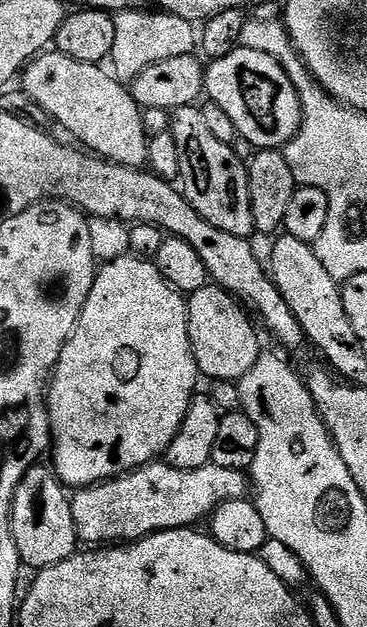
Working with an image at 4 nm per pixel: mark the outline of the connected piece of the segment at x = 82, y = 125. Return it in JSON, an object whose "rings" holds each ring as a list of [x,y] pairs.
{"rings":[[[58,49],[34,58],[22,72],[21,89],[47,115],[60,123],[76,144],[108,163],[142,168],[147,163],[148,134],[143,130],[143,113],[130,90],[98,63],[73,61]]]}

